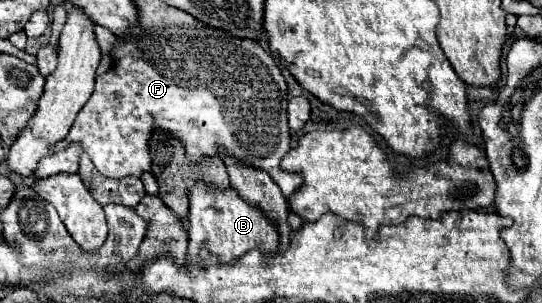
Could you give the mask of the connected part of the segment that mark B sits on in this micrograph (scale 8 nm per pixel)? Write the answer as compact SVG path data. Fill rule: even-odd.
M195 181L189 191L189 259L197 259L197 251L201 245L207 245L213 253L219 255L221 261L233 263L251 247L259 247L265 253L273 253L279 247L279 233L275 223L267 219L263 209L247 203L239 197L235 189L219 189L209 187L205 181Z

